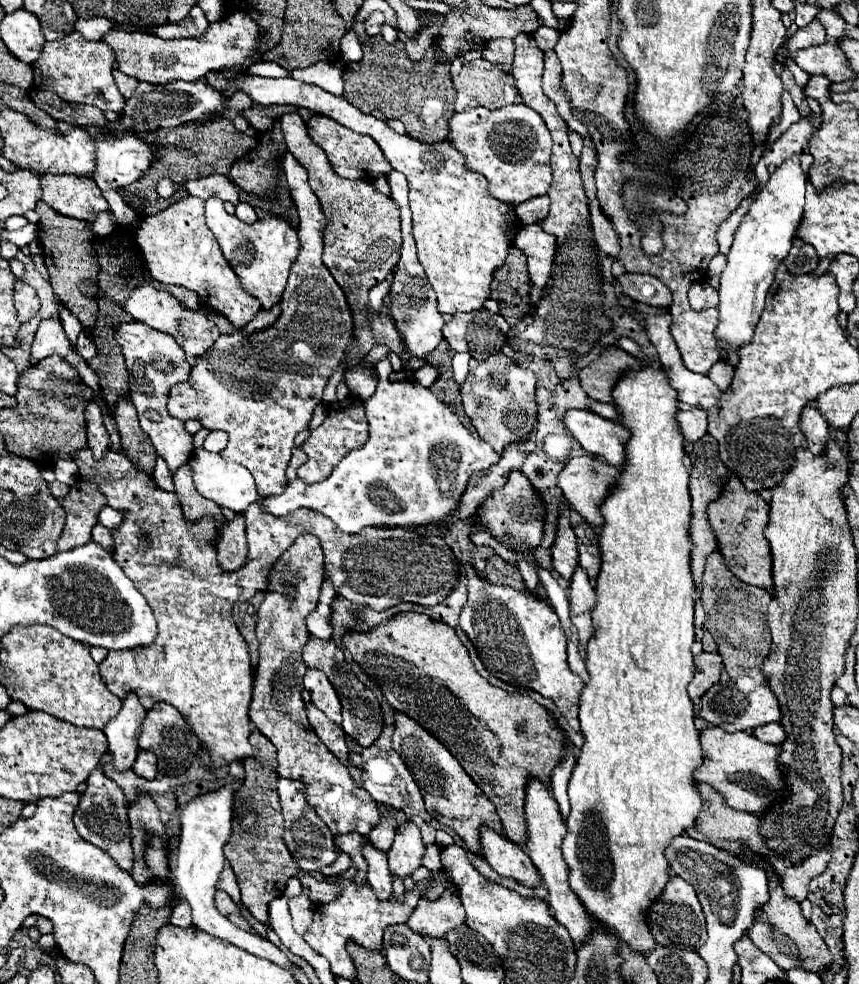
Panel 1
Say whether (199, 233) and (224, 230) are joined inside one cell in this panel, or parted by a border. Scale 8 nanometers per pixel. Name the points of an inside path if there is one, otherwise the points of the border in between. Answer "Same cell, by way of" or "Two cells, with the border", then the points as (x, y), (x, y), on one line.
Two cells, with the border (205, 201), (204, 215), (207, 224), (215, 235), (225, 258), (229, 261), (231, 268), (237, 273), (242, 287), (261, 301)

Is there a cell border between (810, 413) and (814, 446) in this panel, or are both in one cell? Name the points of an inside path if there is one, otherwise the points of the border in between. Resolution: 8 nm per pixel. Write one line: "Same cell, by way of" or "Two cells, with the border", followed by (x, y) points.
Same cell, by way of (819, 445), (815, 447)

